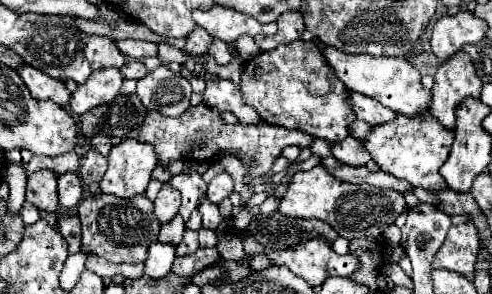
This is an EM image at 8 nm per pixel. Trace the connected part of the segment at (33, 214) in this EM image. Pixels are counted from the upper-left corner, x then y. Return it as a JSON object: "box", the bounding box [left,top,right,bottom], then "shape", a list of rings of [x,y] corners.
{"box":[21,203,39,225],"shape":[[[25,203],[25,205],[23,205],[23,209],[21,209],[21,219],[23,219],[23,223],[25,223],[25,225],[35,223],[35,221],[39,219],[39,209],[37,209],[37,207],[33,207],[31,203]]]}

